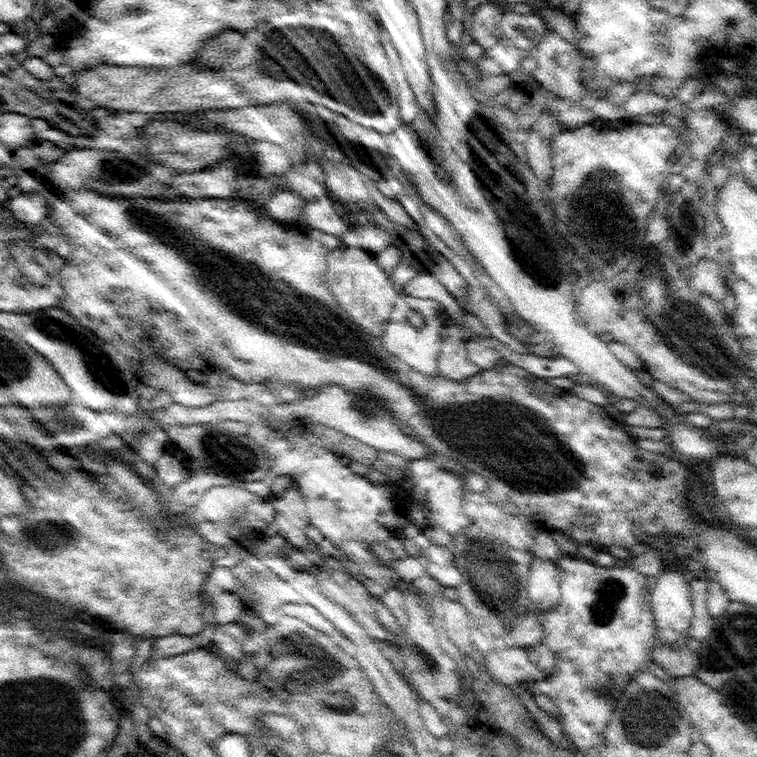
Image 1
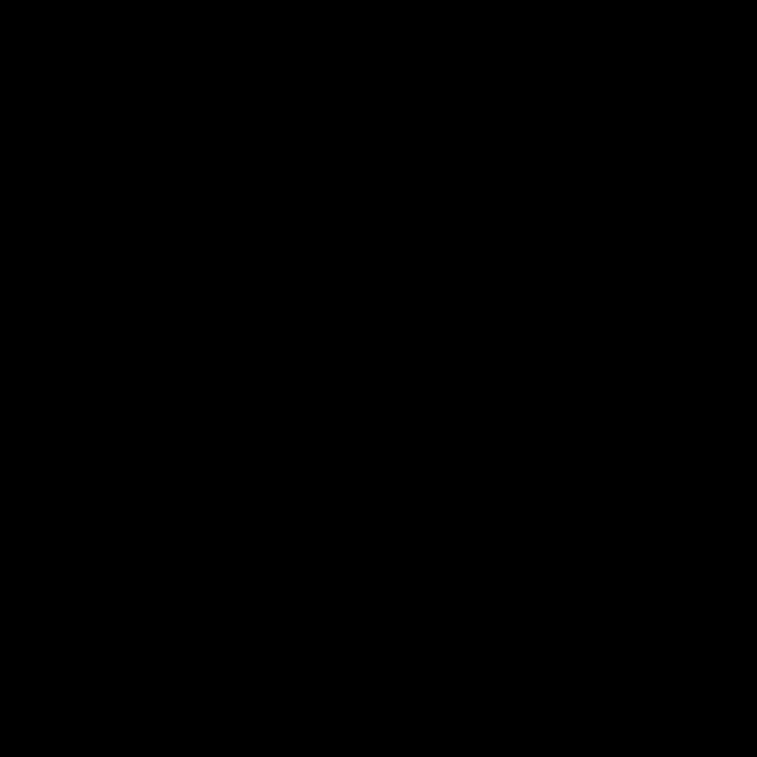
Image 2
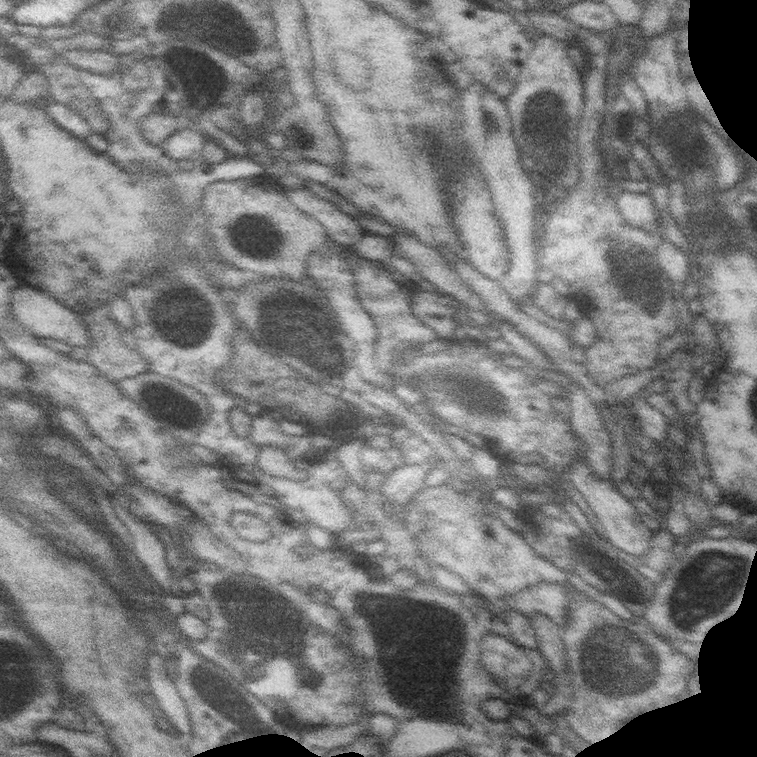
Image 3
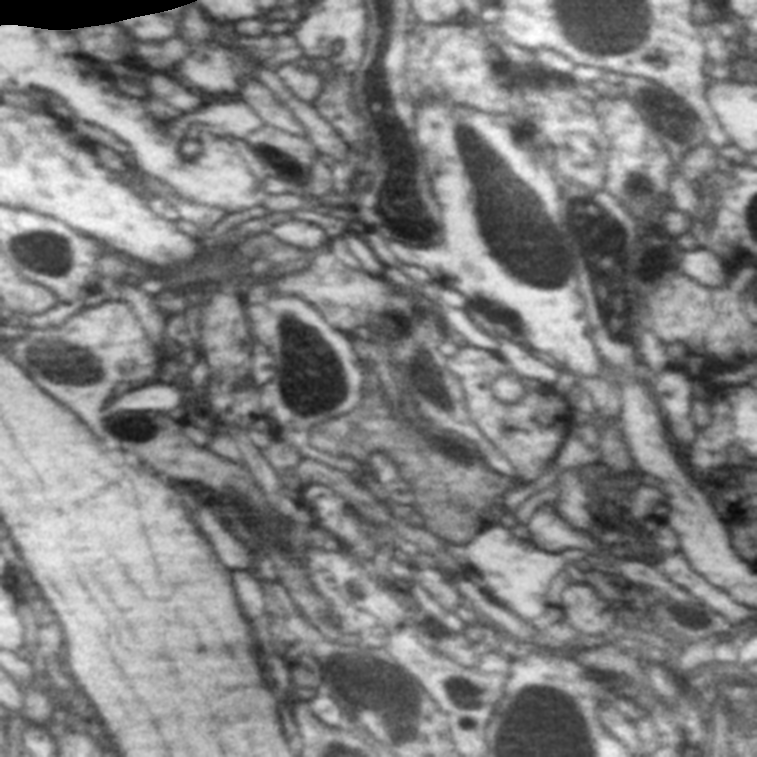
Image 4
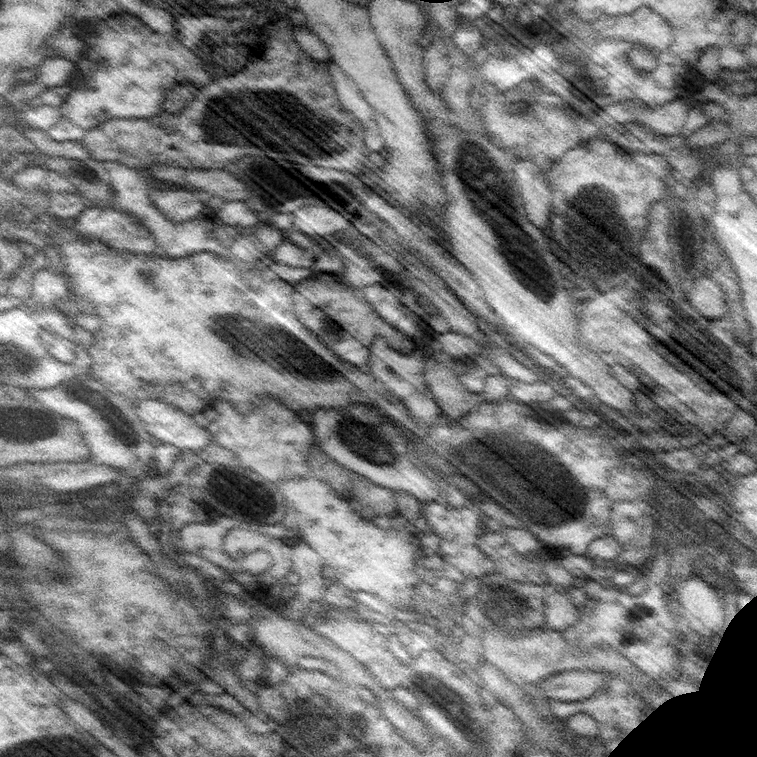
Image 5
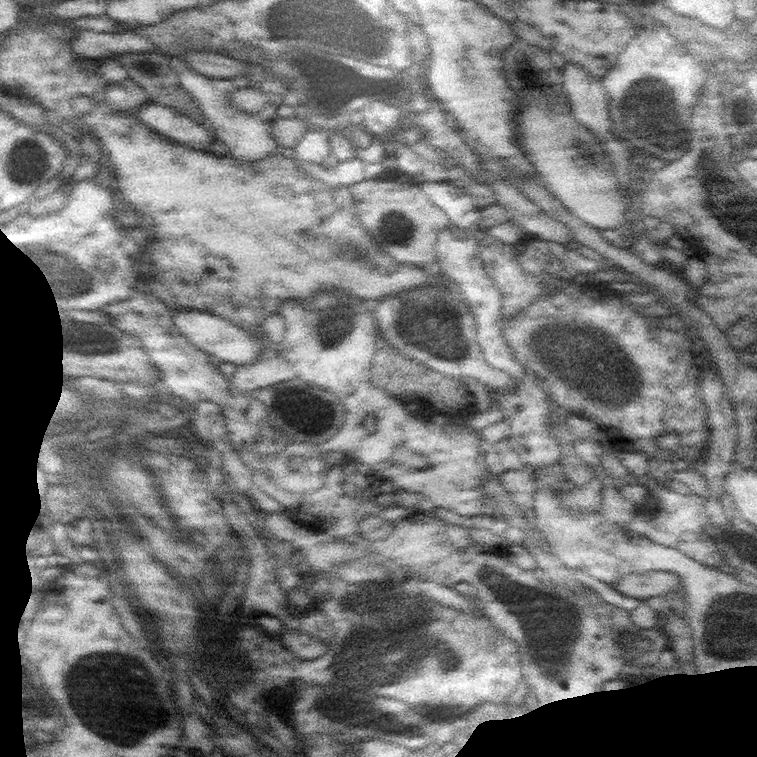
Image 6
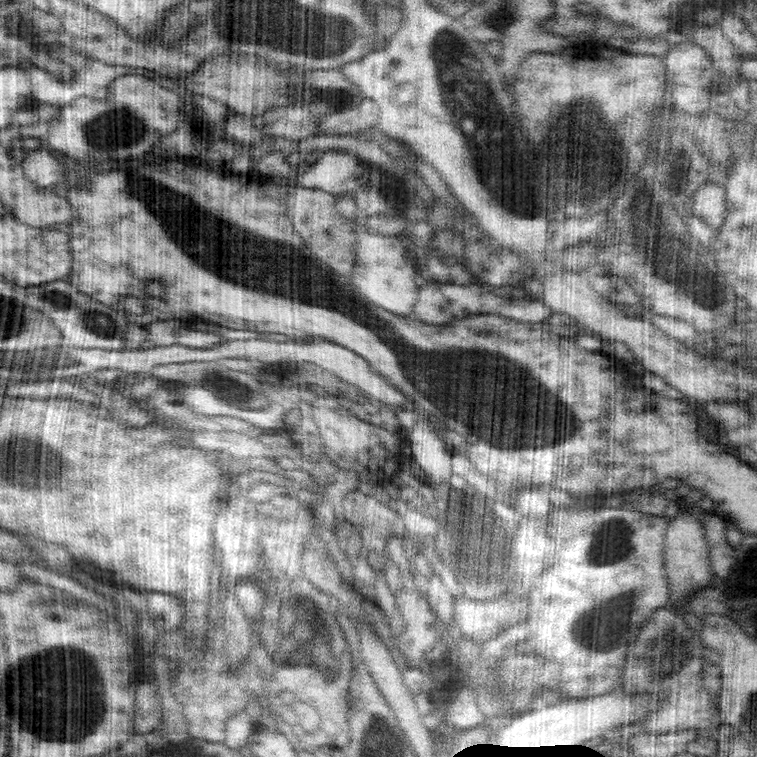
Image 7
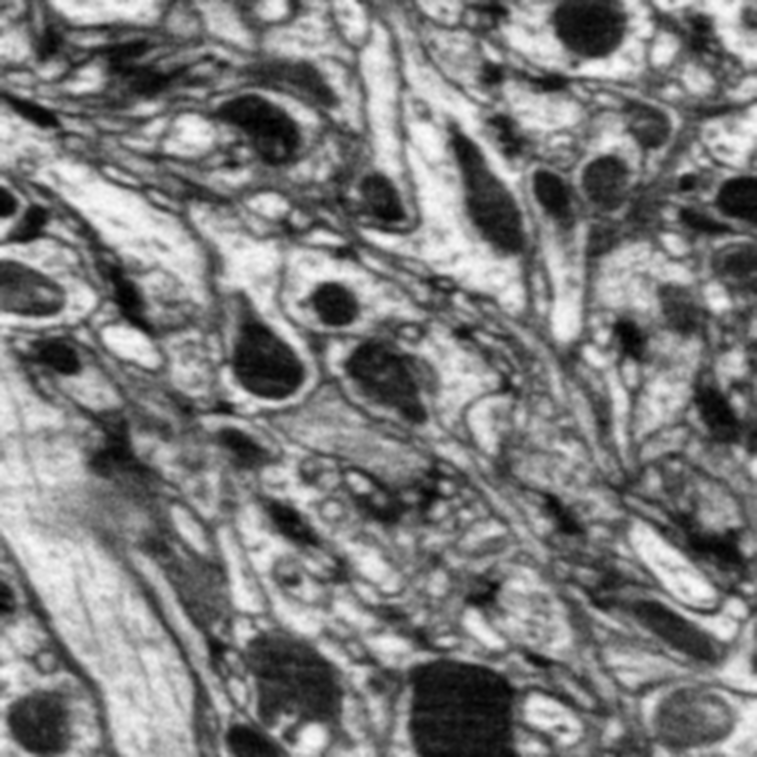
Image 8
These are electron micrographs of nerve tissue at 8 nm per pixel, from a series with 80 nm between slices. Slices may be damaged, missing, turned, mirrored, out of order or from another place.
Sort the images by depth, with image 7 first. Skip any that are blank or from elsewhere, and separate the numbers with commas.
7, 1, 5, 6, 3, 8, 4

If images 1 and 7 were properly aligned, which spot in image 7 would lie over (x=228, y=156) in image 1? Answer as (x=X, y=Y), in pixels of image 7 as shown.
(x=190, y=117)

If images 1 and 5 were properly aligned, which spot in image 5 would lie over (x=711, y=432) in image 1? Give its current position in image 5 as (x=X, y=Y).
(x=720, y=450)

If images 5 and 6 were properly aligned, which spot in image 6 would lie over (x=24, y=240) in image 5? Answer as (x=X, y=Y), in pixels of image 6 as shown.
(x=71, y=137)

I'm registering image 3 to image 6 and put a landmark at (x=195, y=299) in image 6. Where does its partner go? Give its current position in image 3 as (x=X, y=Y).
(x=40, y=283)

